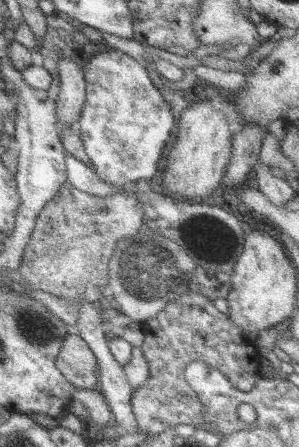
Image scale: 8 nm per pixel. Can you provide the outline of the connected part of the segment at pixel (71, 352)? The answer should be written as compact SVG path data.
M74 331L67 332L63 337L54 365L73 388L89 390L97 387L94 354Z

